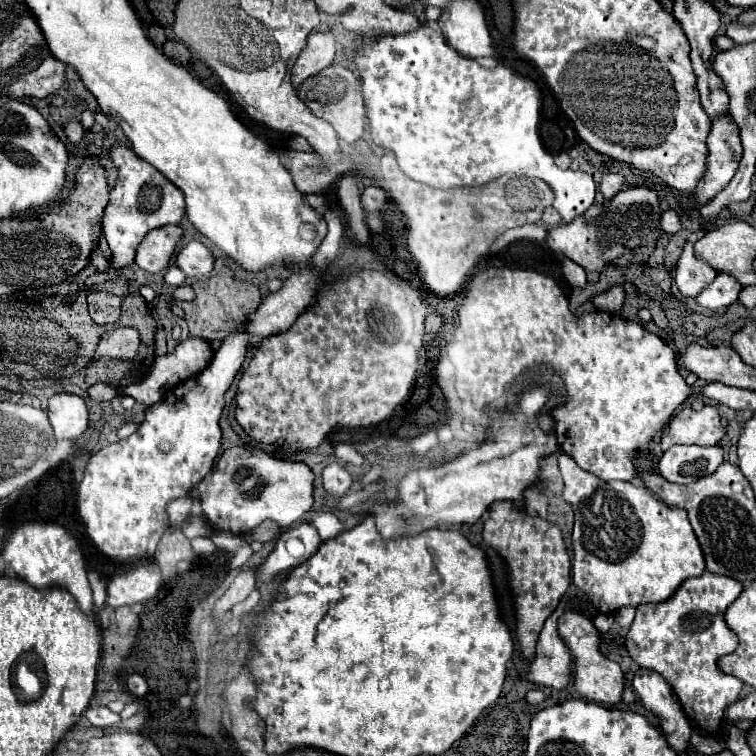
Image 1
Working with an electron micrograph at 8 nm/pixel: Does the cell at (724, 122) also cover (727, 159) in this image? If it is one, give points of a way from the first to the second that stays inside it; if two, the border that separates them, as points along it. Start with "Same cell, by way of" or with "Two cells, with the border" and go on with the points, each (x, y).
Same cell, by way of (717, 142)

